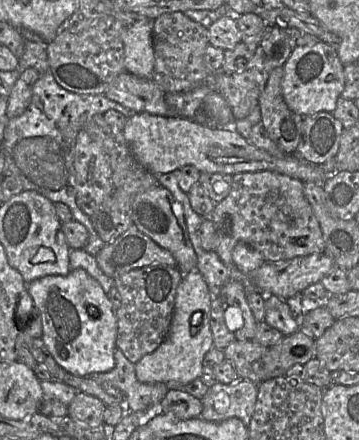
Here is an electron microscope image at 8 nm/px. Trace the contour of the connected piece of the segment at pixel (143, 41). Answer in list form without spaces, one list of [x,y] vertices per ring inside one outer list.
[[[139,20],[130,26],[122,25],[124,66],[128,73],[153,79],[154,48],[153,20]]]

